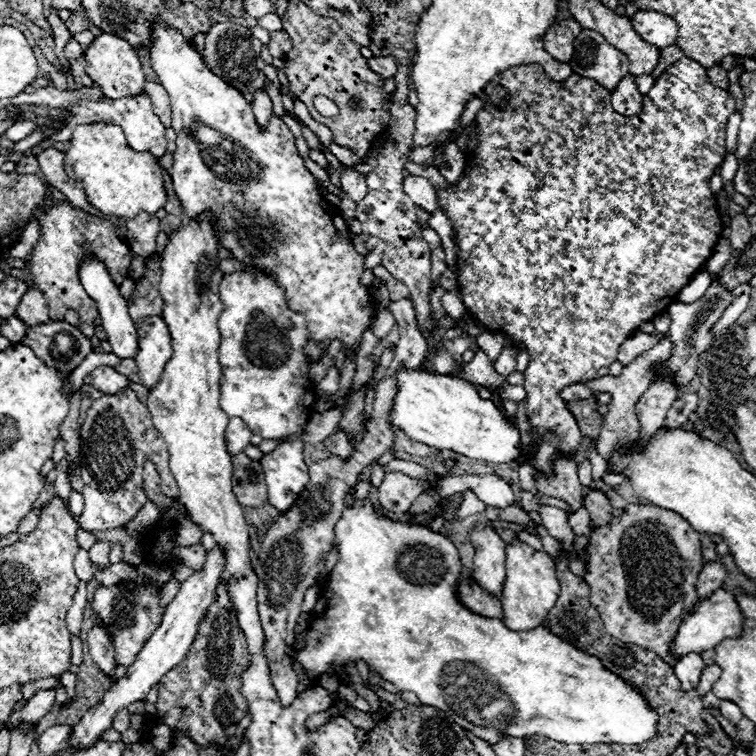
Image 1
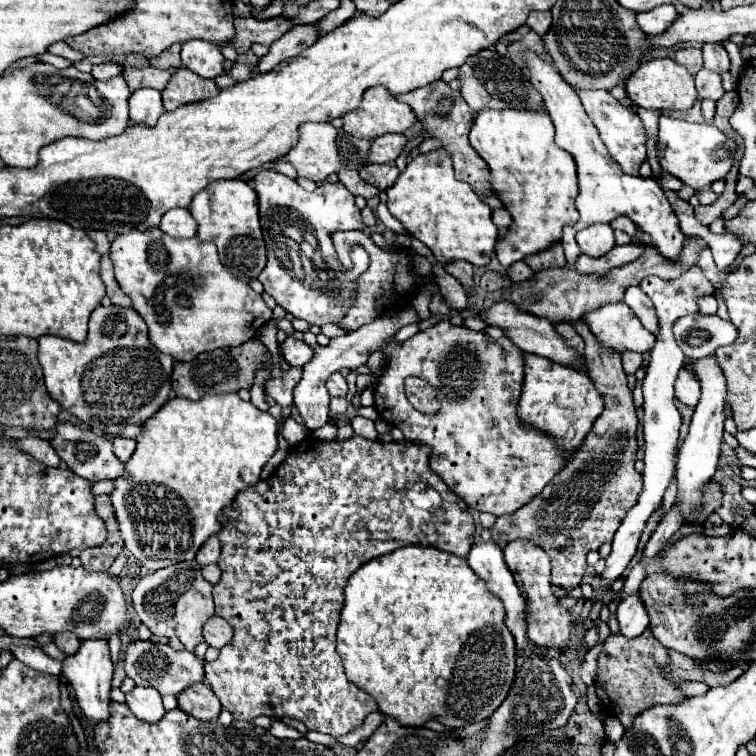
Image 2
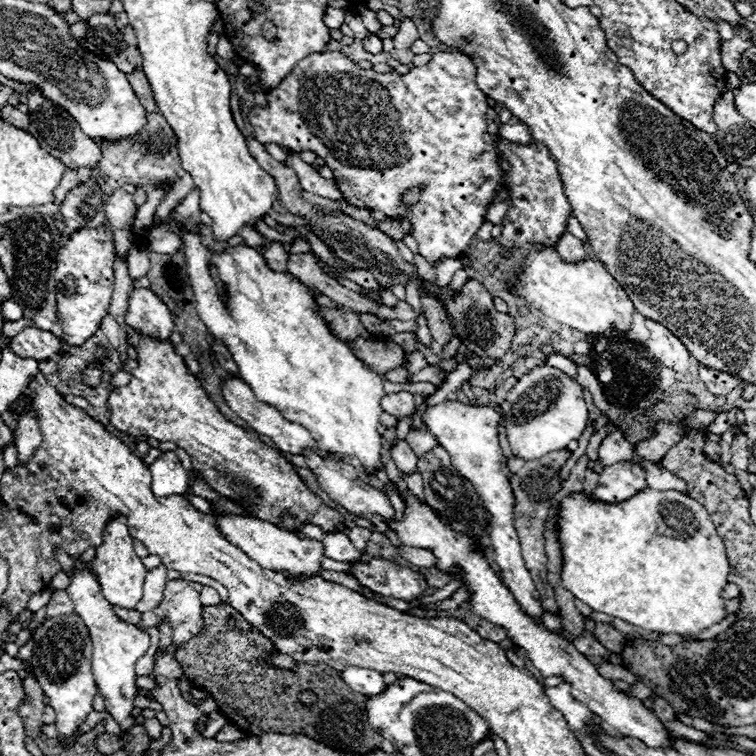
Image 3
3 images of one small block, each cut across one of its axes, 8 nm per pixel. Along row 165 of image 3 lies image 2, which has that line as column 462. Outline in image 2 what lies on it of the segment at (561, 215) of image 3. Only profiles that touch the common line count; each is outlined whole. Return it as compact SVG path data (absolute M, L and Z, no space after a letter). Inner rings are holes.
M310 436L306 442L300 442L300 444L292 446L290 450L292 452L288 454L288 458L274 470L274 474L268 480L260 480L258 484L238 492L232 506L224 508L222 516L236 516L236 518L224 518L224 528L218 534L220 544L222 544L222 556L218 562L218 566L222 570L222 578L214 586L214 604L216 604L216 614L222 616L224 620L228 620L230 626L234 626L234 638L230 644L226 644L220 650L218 660L206 662L204 672L206 672L206 678L208 678L214 694L218 696L222 708L228 710L234 716L234 720L252 722L258 716L268 716L272 720L290 718L290 720L298 720L298 722L306 724L308 730L324 732L324 734L338 738L338 736L344 736L344 734L356 730L358 726L362 726L364 718L370 712L378 710L374 698L368 696L364 690L360 690L356 684L352 684L346 678L340 654L336 652L336 628L338 628L340 610L344 604L342 592L344 592L344 586L346 586L350 574L356 572L368 560L378 558L378 556L388 554L388 552L394 552L396 548L402 548L408 544L428 544L428 546L436 546L436 548L450 552L450 554L466 556L472 542L474 542L474 520L468 512L468 506L460 498L456 498L456 494L436 474L432 474L432 470L428 470L428 448L426 446L416 446L410 442L382 444L378 440L366 440L360 436L352 436L350 440L344 440L344 442L316 442L316 438ZM416 482L424 482L424 484L428 484L440 492L442 506L438 510L434 510L434 512L418 510L412 506L412 502L408 502L406 486L412 486Z

